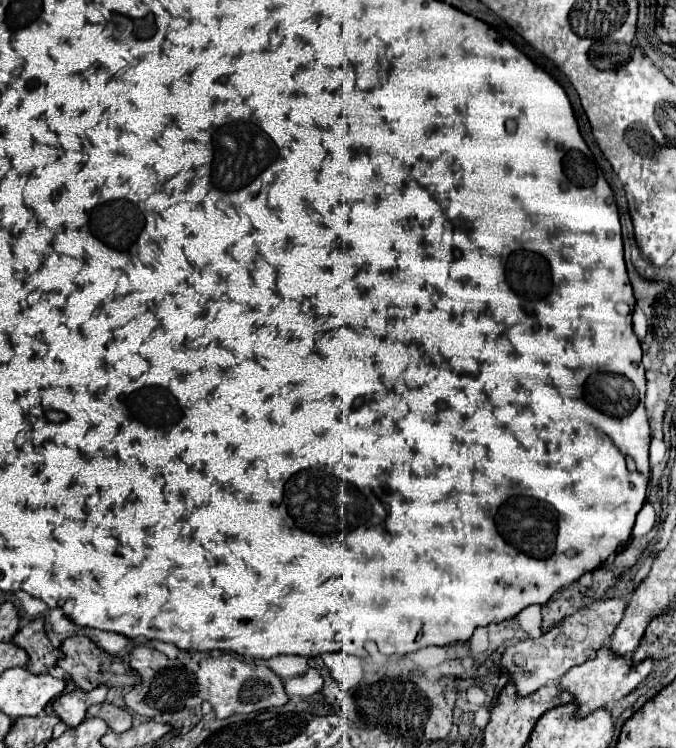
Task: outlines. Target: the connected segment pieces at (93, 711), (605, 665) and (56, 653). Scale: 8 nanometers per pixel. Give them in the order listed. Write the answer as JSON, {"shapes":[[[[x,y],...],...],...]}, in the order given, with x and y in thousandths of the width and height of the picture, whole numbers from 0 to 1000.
{"shapes":[[[[141,941],[129,949],[129,957],[143,957],[143,960],[152,960],[158,965],[158,971],[167,976],[167,979],[185,979],[194,973],[194,955],[185,949],[185,947],[176,947],[170,941]]],[[[889,866],[889,869],[883,869],[880,880],[874,880],[871,885],[865,885],[859,890],[848,890],[848,896],[842,896],[827,909],[827,920],[839,922],[848,930],[848,939],[854,941],[854,960],[865,960],[871,952],[877,952],[883,947],[895,947],[904,939],[919,936],[922,930],[936,925],[960,904],[963,893],[966,893],[966,885],[960,885],[960,882],[954,882],[942,890],[930,890],[930,882],[916,882],[898,866]]],[[[52,826],[40,837],[34,837],[19,850],[19,858],[25,864],[31,864],[34,869],[40,869],[40,874],[43,874],[40,893],[49,901],[72,898],[84,888],[84,882],[90,880],[90,869],[81,869],[67,848],[67,829],[64,826]]]]}

